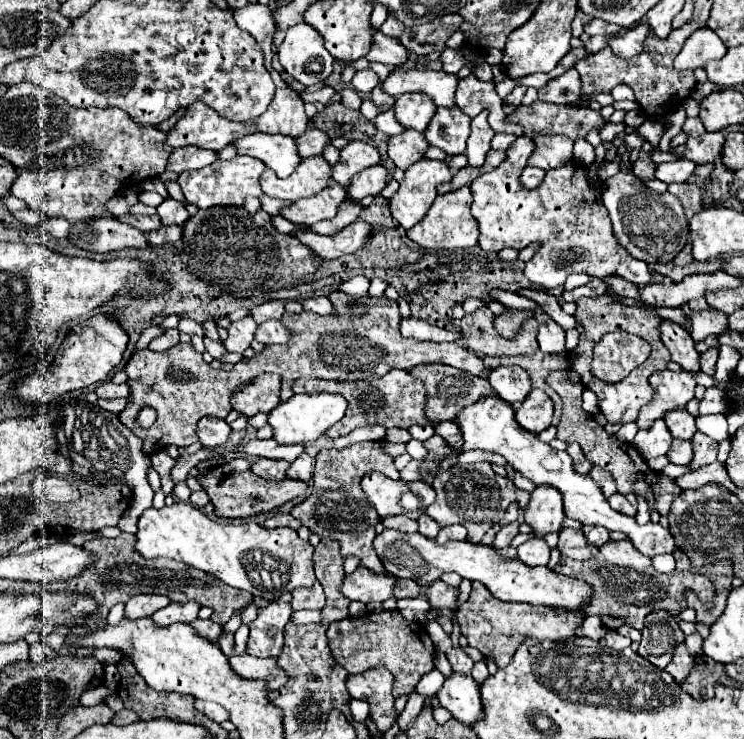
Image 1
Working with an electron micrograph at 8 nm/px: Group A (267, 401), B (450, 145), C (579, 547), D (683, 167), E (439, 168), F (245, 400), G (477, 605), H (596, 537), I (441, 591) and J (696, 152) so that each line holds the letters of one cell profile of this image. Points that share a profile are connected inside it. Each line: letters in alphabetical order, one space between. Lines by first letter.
A F
B
C
D
E
G
H
I
J

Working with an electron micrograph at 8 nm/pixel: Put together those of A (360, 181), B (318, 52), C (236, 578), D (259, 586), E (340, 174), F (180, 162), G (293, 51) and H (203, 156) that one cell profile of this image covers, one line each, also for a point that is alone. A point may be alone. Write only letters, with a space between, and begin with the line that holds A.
A
B G
C D
E
F H

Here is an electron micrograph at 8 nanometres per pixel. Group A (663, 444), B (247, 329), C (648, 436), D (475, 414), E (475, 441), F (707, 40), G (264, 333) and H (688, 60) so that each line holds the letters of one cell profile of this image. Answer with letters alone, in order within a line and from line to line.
A C
B
D E
F H
G

